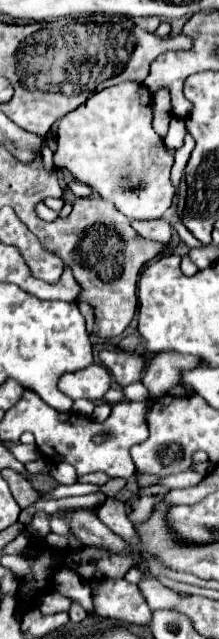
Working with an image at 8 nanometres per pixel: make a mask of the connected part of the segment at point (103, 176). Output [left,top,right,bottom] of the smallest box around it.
[54,80,174,220]

